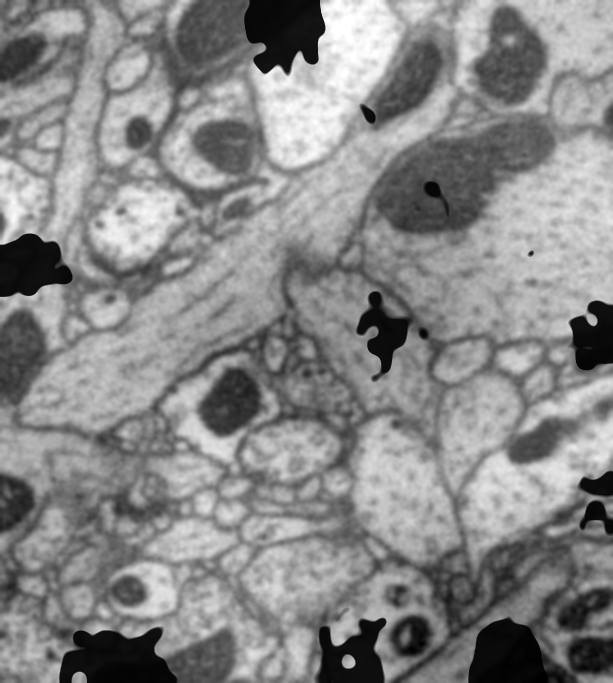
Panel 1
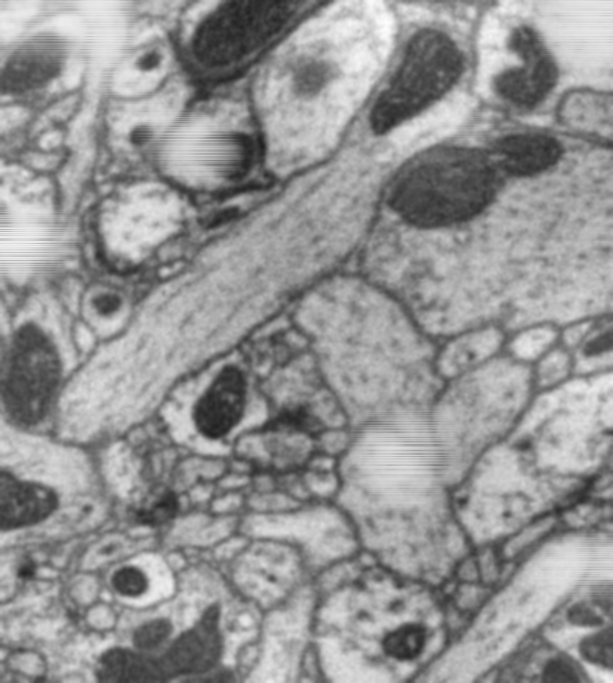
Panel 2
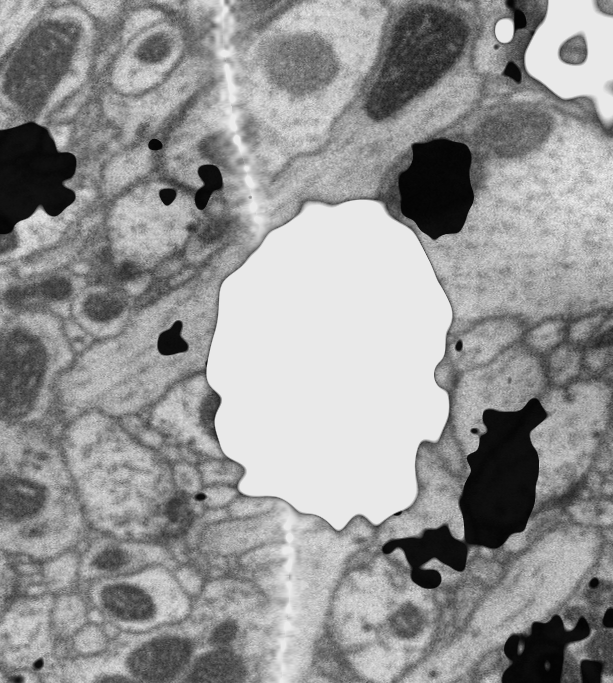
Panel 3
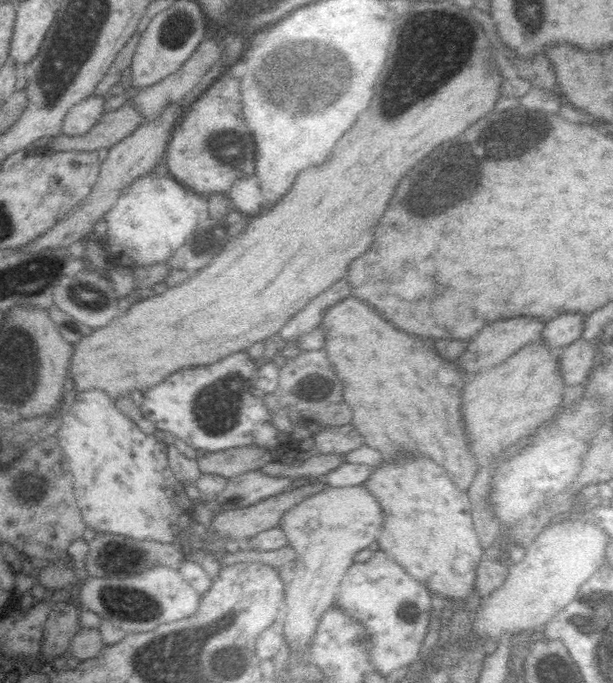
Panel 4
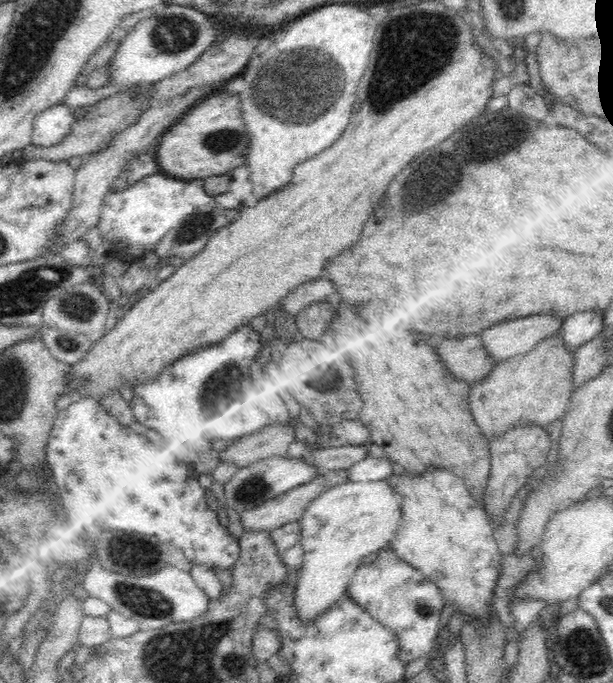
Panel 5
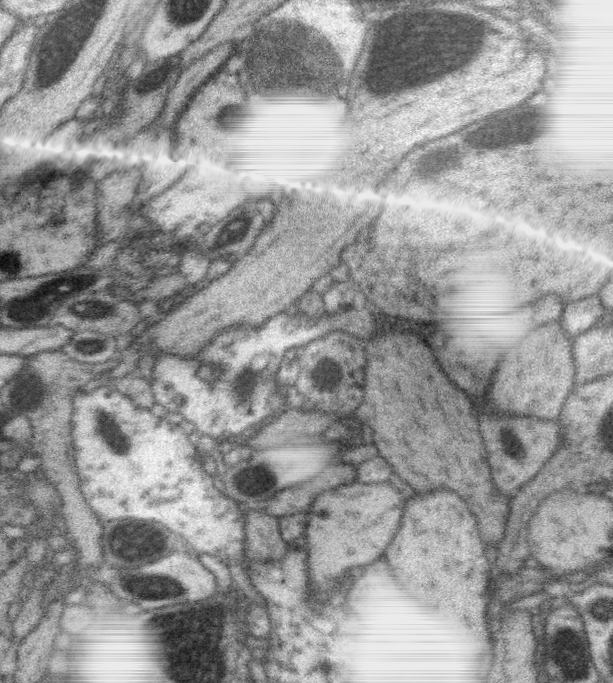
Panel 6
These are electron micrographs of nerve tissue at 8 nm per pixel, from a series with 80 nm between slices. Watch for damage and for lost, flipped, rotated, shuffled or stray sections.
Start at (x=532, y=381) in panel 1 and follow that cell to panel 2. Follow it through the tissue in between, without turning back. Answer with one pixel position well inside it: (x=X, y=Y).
(x=555, y=366)

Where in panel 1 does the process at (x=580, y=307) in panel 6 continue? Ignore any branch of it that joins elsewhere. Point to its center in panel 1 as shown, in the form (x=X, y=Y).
(x=518, y=359)

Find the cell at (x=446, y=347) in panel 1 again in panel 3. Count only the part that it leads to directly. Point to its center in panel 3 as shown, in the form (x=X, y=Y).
(x=477, y=347)

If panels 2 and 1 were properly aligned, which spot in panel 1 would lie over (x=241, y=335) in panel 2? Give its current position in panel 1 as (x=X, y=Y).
(x=252, y=336)

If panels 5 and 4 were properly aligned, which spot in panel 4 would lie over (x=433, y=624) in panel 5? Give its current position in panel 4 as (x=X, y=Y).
(x=418, y=627)

